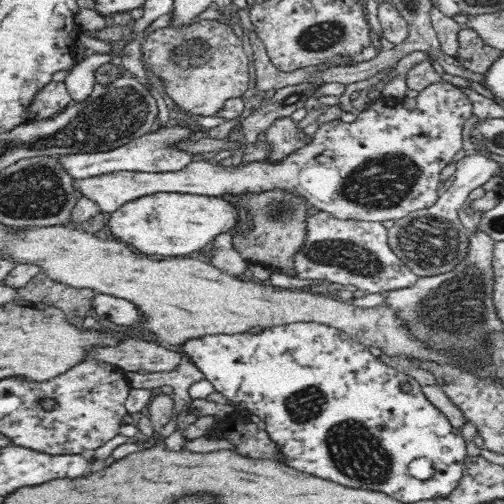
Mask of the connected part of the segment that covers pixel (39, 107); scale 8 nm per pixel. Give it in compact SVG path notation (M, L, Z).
M50 81L35 92L25 114L26 120L46 120L54 117L72 103L65 82Z

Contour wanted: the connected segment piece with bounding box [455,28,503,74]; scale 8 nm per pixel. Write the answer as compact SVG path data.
M469 28L460 29L458 41L460 44L455 58L464 68L478 72L478 74L484 74L503 53L503 51L486 44L475 30Z

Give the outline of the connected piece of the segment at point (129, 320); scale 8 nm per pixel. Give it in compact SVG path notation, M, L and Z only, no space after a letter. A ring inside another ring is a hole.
M101 293L94 297L91 308L94 308L101 318L120 326L134 326L140 318L138 310L134 308L134 303L108 294Z

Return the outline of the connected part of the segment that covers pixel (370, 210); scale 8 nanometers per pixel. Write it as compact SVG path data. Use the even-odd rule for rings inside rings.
M440 80L438 82L432 82L430 86L424 87L424 90L421 90L416 96L416 108L414 110L408 110L404 107L401 101L395 101L393 99L384 99L383 97L376 98L372 100L371 103L367 106L365 110L359 112L356 120L353 122L343 122L340 119L334 119L328 122L323 123L318 127L316 132L311 136L308 144L302 146L302 148L292 152L290 156L287 156L282 160L282 162L266 162L265 160L251 161L247 165L242 167L239 166L229 166L223 167L220 164L217 165L216 161L208 161L208 156L204 161L192 161L186 168L182 170L177 170L176 172L162 172L162 173L148 173L148 172L132 172L132 171L118 171L98 176L93 176L87 179L74 179L73 187L76 192L80 192L82 197L92 199L96 203L104 214L110 214L120 209L120 206L126 205L132 200L138 200L144 196L149 196L150 194L158 193L183 193L183 194L198 194L198 195L207 195L208 197L224 197L236 200L240 198L242 194L258 194L262 191L269 191L272 189L284 189L288 191L289 194L295 194L295 196L300 196L307 200L307 202L319 209L320 211L332 214L334 217L343 219L343 220L352 220L352 221L367 221L367 222L376 222L382 223L387 220L396 221L399 218L406 217L408 214L415 213L416 210L428 209L430 206L436 204L436 199L440 198L438 193L438 184L440 183L440 172L443 168L446 168L454 156L462 150L462 132L464 132L464 124L466 120L472 115L472 102L461 89L447 81Z

